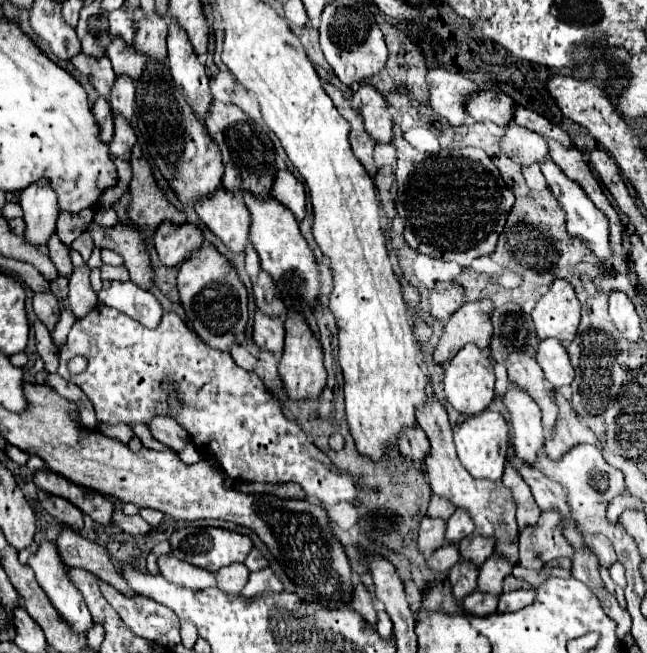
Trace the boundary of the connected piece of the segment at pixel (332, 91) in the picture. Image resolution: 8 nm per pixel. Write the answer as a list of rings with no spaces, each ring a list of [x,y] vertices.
[[[326,85],[326,93],[330,95],[330,99],[334,101],[336,109],[340,111],[340,115],[352,125],[350,131],[350,143],[352,143],[352,151],[354,155],[360,159],[360,163],[368,169],[368,173],[374,177],[378,167],[374,163],[374,139],[370,139],[362,127],[362,117],[358,117],[358,113],[354,109],[350,109],[350,101],[344,99],[342,91],[338,91],[334,85]]]

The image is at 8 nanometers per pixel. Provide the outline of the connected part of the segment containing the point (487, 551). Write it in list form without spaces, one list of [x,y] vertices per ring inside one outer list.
[[[472,533],[466,539],[462,539],[462,543],[458,543],[458,551],[464,561],[472,561],[476,567],[480,567],[492,555],[494,539],[484,539]]]

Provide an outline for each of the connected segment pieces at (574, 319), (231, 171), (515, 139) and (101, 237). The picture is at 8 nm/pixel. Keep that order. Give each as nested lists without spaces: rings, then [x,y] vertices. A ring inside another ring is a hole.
[[[556,279],[550,291],[536,303],[532,311],[538,339],[558,339],[568,343],[576,337],[580,323],[580,301],[574,287],[566,279]]]
[[[214,101],[214,107],[210,107],[210,115],[204,119],[204,125],[222,153],[222,163],[226,169],[222,177],[222,187],[232,193],[248,191],[258,199],[268,199],[278,171],[274,141],[270,139],[268,131],[252,121],[236,105],[222,105],[218,101]]]
[[[516,123],[502,127],[504,135],[500,137],[500,147],[506,149],[506,155],[522,165],[532,165],[548,157],[546,139],[536,135],[530,129],[522,129]]]
[[[96,223],[88,225],[88,233],[92,235],[94,243],[100,249],[112,249],[124,257],[124,265],[130,271],[130,279],[146,289],[152,279],[150,261],[144,249],[144,241],[138,233],[138,229],[128,225],[114,225],[114,227],[102,227]]]

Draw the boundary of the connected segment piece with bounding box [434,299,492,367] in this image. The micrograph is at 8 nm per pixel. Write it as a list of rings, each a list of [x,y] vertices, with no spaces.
[[[488,299],[464,303],[444,323],[442,337],[434,349],[434,361],[446,367],[446,363],[468,343],[486,349],[492,339],[490,311],[492,311],[492,303]]]

